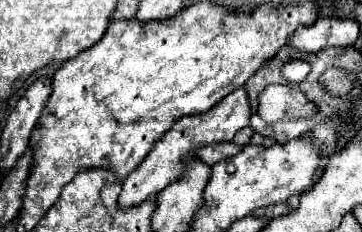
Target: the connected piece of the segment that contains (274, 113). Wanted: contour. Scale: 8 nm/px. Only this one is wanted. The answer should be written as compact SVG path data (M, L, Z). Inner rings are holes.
M273 84L259 96L257 114L265 122L279 122L279 120L297 120L297 118L311 118L317 112L317 104L307 100L305 94L297 86L281 86Z

